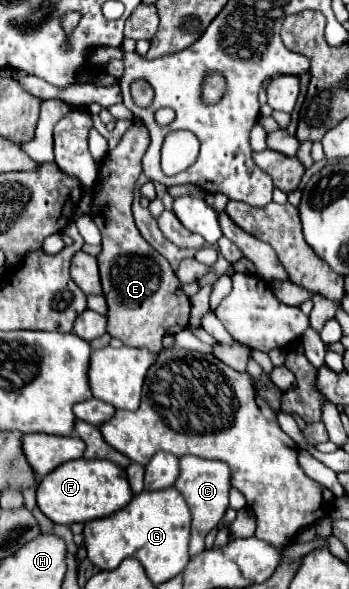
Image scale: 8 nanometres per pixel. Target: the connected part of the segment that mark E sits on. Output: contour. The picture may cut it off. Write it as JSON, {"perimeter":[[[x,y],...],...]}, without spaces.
{"perimeter":[[[132,123],[126,133],[122,135],[118,147],[110,151],[100,167],[98,175],[98,187],[94,191],[94,203],[92,203],[92,219],[102,231],[102,253],[98,255],[98,267],[100,267],[100,279],[102,279],[102,295],[108,303],[108,333],[116,339],[120,339],[126,347],[144,347],[152,351],[154,355],[162,351],[162,337],[174,335],[188,327],[190,317],[190,301],[182,293],[182,285],[178,277],[174,275],[170,263],[154,251],[140,235],[140,231],[134,225],[132,219],[132,189],[142,173],[140,159],[144,157],[144,151],[148,149],[148,129],[142,123]]]}

